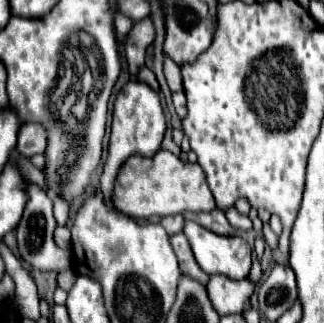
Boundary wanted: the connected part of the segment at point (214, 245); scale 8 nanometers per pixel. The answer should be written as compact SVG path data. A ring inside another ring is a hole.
M185 220L183 234L191 244L197 264L207 274L227 274L233 280L247 278L251 246L241 236L219 236L191 220Z

